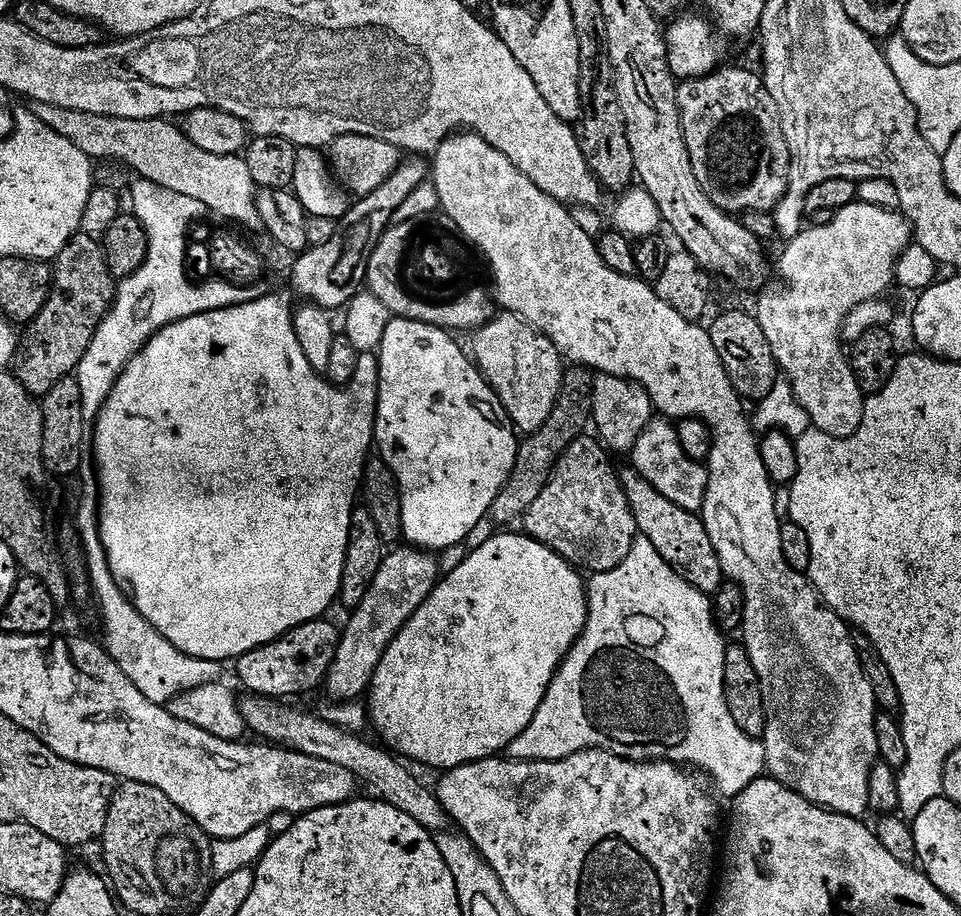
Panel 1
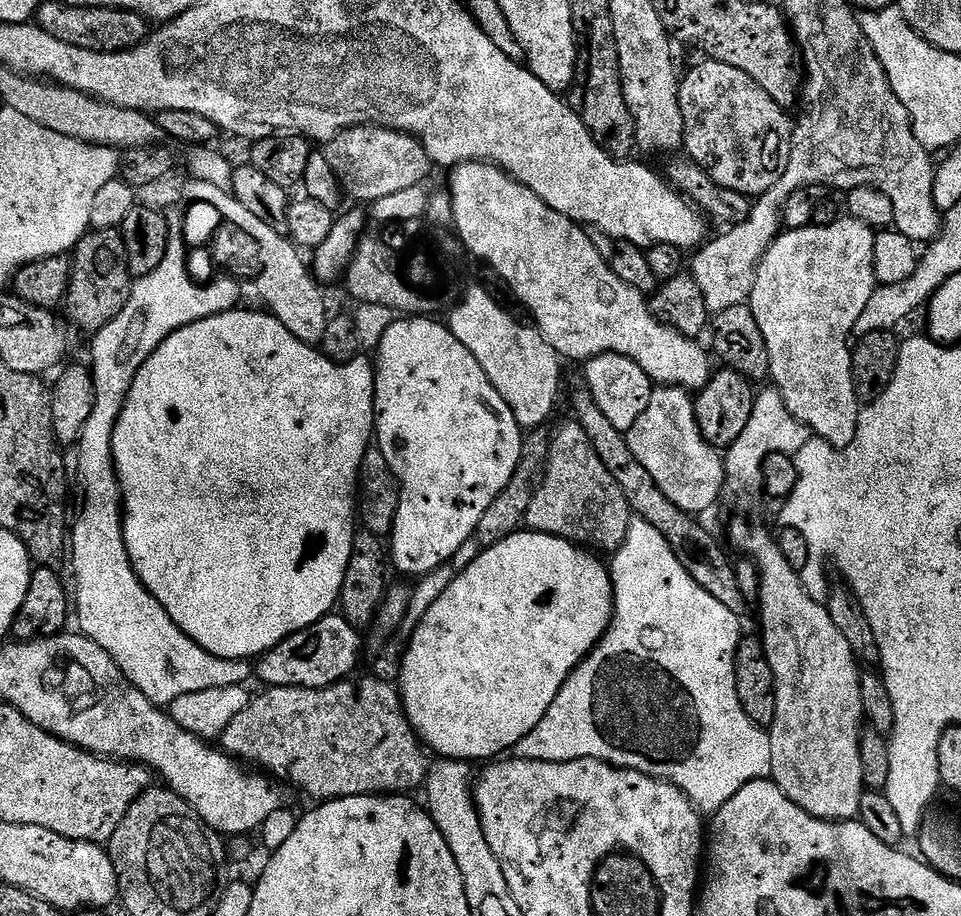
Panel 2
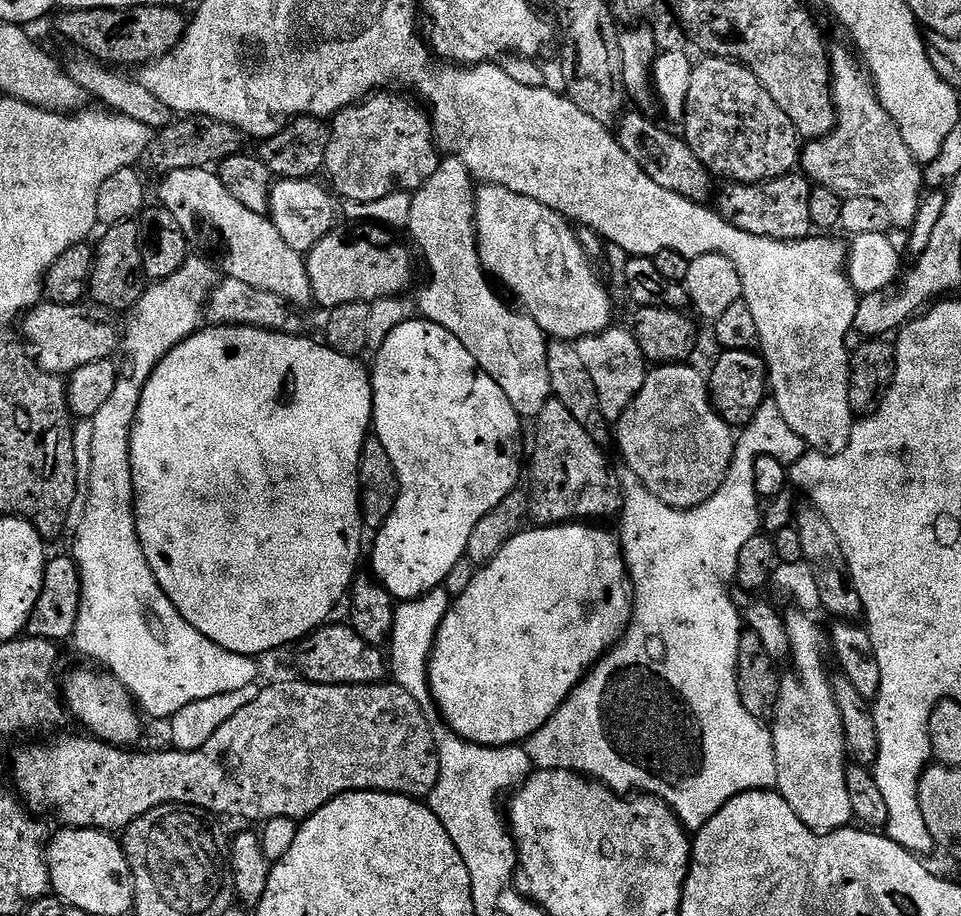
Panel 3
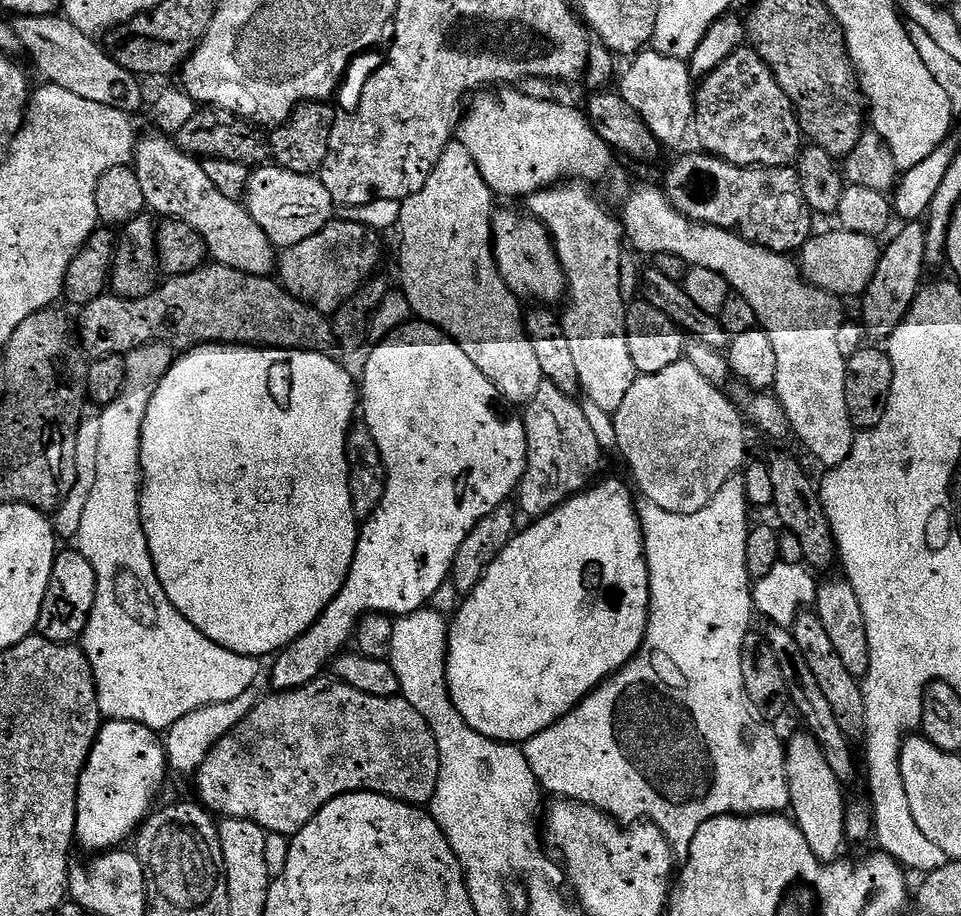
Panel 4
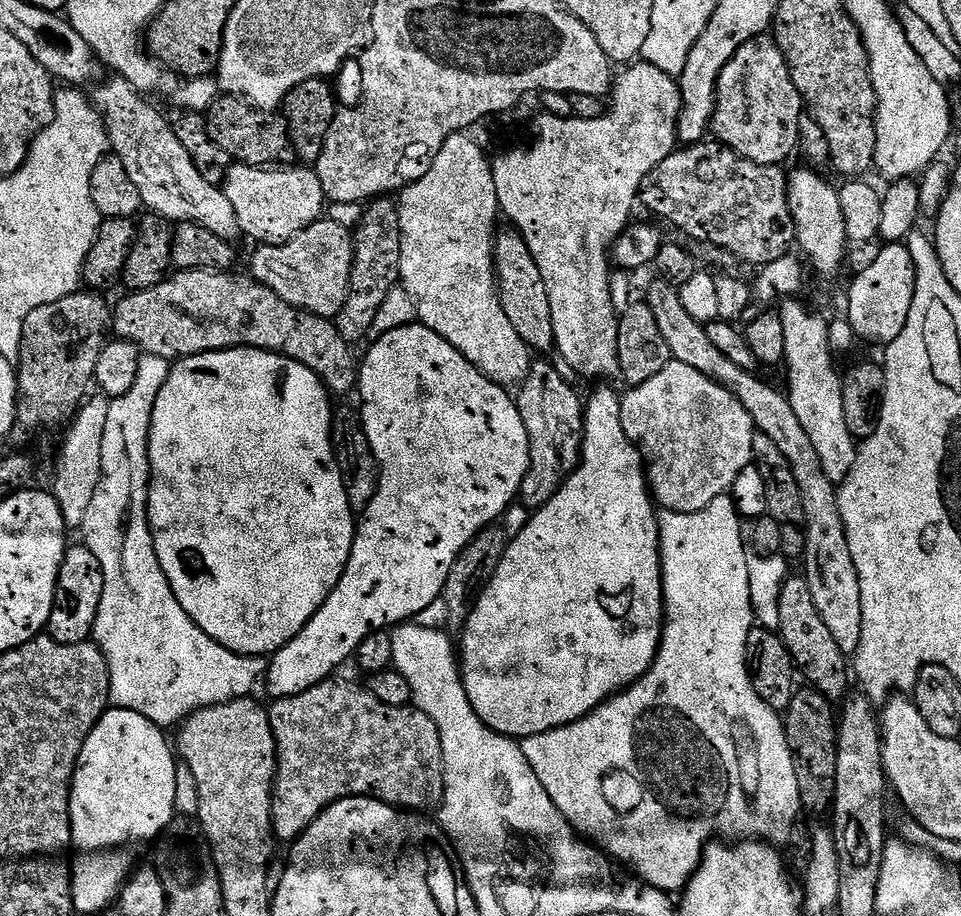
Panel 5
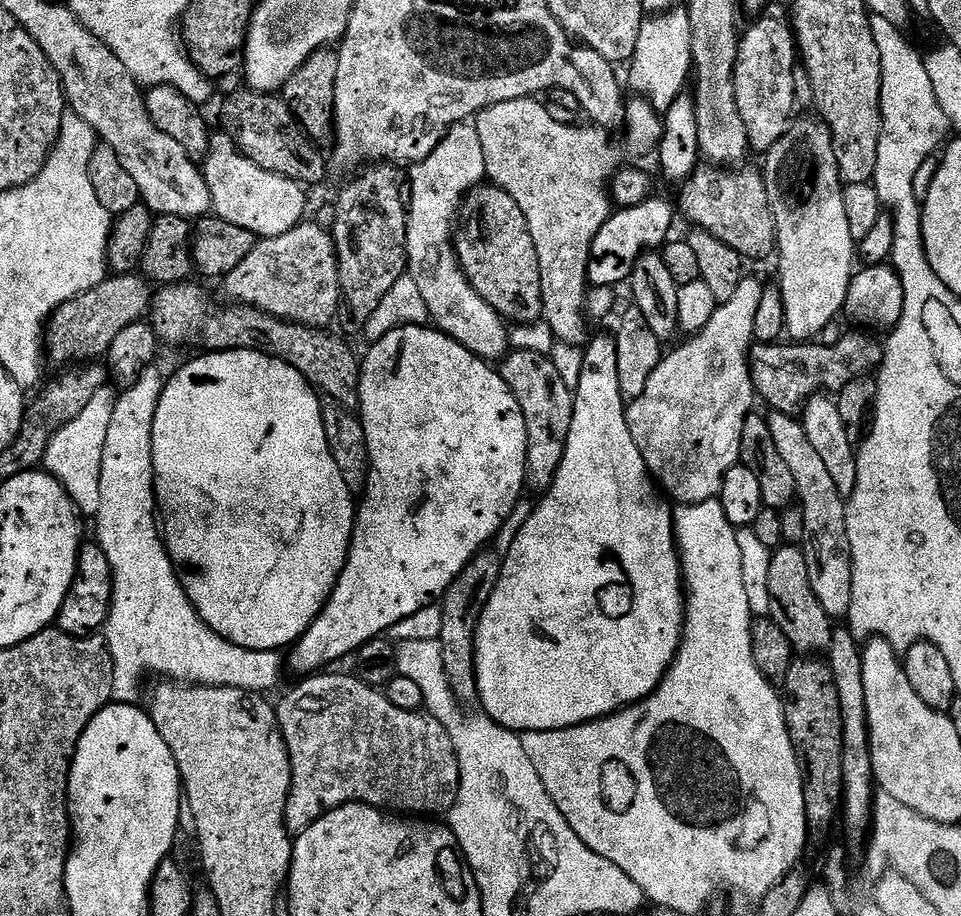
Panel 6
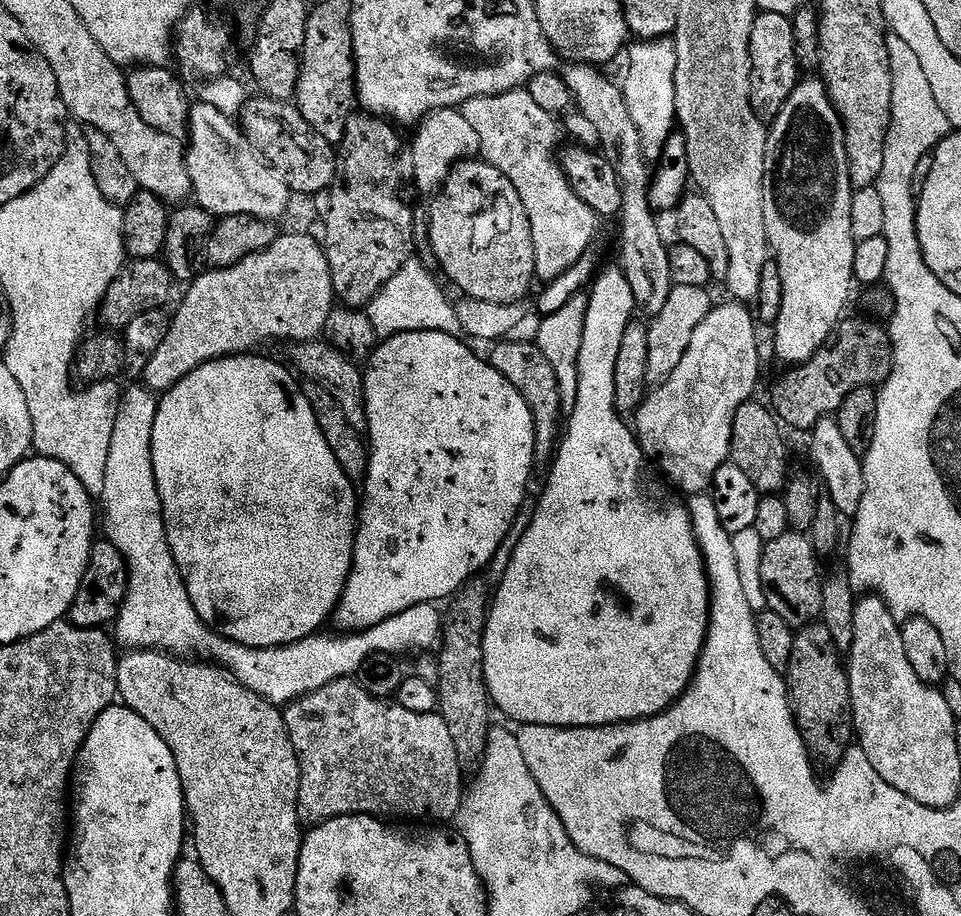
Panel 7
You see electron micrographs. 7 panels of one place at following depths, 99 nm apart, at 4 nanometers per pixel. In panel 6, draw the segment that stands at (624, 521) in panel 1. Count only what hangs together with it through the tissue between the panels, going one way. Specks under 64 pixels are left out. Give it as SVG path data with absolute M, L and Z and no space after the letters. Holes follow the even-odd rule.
M520 348L509 351L499 361L500 377L510 386L522 414L526 418L528 435L528 479L527 487L547 490L562 466L566 454L566 442L570 438L570 422L574 414L573 389L562 382L562 374L554 366L551 355L535 352L532 348Z

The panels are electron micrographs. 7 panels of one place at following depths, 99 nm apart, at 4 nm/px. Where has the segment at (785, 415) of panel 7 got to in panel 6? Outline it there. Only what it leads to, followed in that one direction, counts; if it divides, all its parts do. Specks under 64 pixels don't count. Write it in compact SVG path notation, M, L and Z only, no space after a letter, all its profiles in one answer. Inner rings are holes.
M864 330L849 331L836 346L824 346L817 342L777 342L775 344L753 343L748 352L748 369L752 375L752 384L756 387L756 395L765 400L773 412L781 412L787 416L799 417L809 400L817 394L839 394L843 388L850 386L863 376L871 377L879 369L884 360L884 344L876 341L875 335Z

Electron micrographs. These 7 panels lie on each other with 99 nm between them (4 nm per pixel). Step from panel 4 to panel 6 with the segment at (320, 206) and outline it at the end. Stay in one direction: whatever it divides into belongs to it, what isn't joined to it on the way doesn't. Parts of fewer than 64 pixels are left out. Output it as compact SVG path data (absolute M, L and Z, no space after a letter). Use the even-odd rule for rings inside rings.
M213 131L211 138L202 171L210 190L212 212L226 222L234 222L234 226L250 230L257 238L281 236L286 234L286 230L298 227L305 219L304 211L308 208L305 189L295 180L262 170L262 166L243 156L227 131Z

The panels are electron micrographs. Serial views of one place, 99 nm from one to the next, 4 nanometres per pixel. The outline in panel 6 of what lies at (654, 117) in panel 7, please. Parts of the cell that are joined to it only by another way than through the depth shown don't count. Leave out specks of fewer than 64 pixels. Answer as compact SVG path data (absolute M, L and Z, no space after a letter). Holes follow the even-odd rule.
M673 10L663 14L653 15L651 18L645 19L642 30L638 34L638 46L634 50L630 61L632 69L628 72L628 80L626 76L626 84L629 89L633 88L637 97L649 100L652 107L657 112L663 114L668 111L670 105L675 104L681 99L684 87L689 87L692 71L692 31L690 30L690 18L687 11Z

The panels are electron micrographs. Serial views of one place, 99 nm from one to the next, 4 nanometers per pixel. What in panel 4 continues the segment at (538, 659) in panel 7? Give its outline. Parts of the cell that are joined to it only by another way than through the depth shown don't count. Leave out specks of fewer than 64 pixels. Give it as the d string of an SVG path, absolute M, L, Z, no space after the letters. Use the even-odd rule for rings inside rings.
M603 480L572 496L548 515L539 517L525 532L517 532L506 550L490 562L490 570L486 570L482 582L478 582L478 586L463 597L456 615L451 617L448 630L448 689L458 714L462 714L465 722L486 738L520 746L539 732L547 732L551 724L558 723L567 712L577 708L597 686L620 668L625 668L640 653L650 618L650 574L644 553L644 527L636 513L633 489L628 489L620 480Z

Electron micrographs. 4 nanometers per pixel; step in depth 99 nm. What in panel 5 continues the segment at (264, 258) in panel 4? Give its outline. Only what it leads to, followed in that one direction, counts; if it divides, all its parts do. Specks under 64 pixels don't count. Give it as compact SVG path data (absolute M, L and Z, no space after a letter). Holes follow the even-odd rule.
M119 78L105 79L96 89L94 107L104 118L104 128L108 132L111 151L126 166L138 194L142 194L144 208L149 213L164 216L167 220L179 222L189 220L214 230L218 238L229 242L241 235L238 214L230 206L223 187L206 182L198 174L198 166L186 154L186 146L178 142L176 129L152 104L147 104L145 97L130 86L130 82Z

